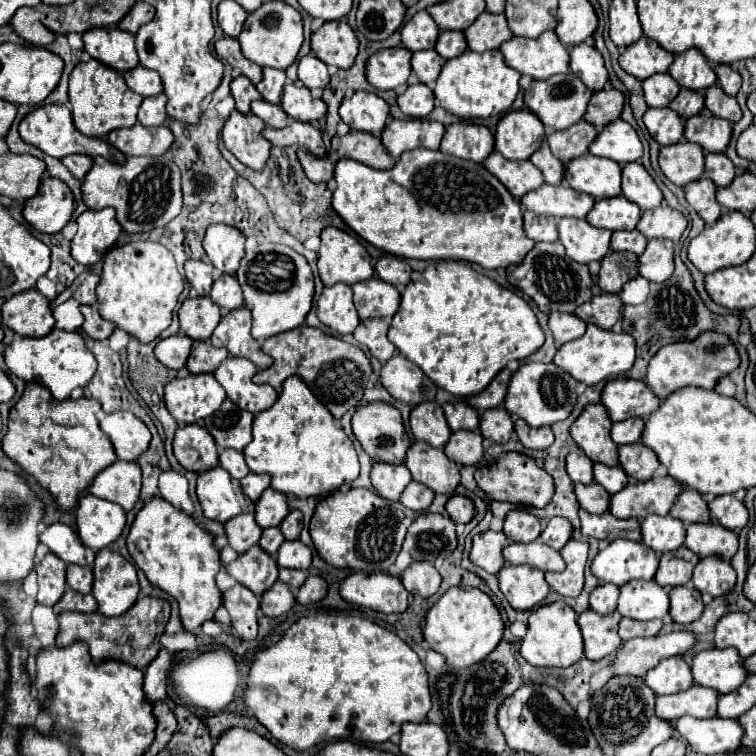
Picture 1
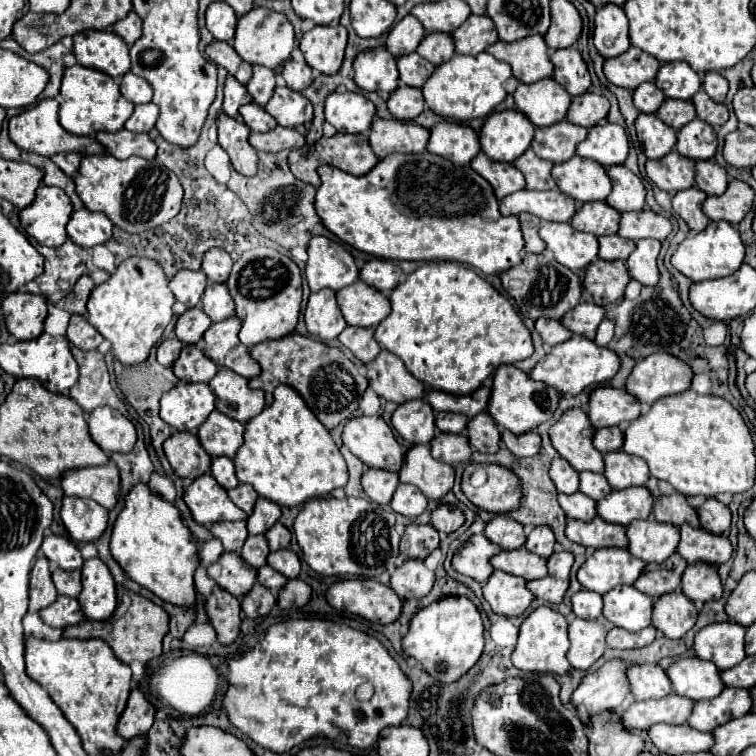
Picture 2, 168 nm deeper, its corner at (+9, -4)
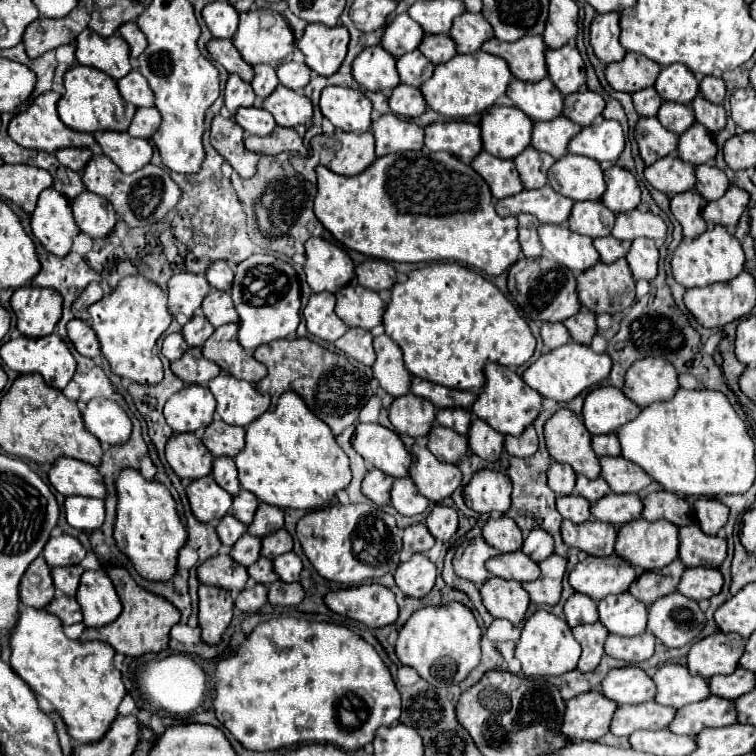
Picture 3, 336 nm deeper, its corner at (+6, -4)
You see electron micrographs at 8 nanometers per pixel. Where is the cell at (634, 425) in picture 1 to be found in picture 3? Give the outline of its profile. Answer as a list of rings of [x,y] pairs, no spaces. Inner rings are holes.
[[[605,434],[605,436],[593,436],[591,446],[597,456],[619,456],[619,438],[617,434]]]

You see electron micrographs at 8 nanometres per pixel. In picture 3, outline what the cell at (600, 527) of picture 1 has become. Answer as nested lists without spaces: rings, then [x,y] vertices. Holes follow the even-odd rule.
[[[563,520],[561,524],[563,542],[567,546],[579,548],[593,556],[609,556],[615,552],[615,540],[617,530],[615,526],[599,520],[587,520],[583,524],[573,524],[569,520]]]

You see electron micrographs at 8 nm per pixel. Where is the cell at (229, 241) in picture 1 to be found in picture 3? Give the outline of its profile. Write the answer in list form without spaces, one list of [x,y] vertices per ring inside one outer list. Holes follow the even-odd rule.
[[[217,260],[207,268],[207,280],[217,290],[231,290],[233,270],[227,260]]]

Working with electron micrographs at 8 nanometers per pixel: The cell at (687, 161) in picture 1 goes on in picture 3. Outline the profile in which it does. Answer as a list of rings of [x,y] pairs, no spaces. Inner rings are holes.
[[[665,156],[645,168],[645,178],[655,190],[675,196],[695,186],[695,166],[681,162],[677,156]]]

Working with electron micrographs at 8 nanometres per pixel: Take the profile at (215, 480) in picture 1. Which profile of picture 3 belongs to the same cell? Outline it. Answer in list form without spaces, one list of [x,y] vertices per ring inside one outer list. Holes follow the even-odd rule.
[[[213,476],[193,480],[185,492],[191,504],[191,512],[199,522],[217,522],[231,508],[231,494],[217,486]]]

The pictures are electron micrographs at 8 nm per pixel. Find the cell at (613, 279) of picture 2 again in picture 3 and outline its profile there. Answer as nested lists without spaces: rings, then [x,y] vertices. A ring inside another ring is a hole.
[[[621,258],[621,260],[611,262],[611,264],[597,262],[589,270],[581,272],[577,276],[577,292],[579,292],[581,304],[587,306],[589,310],[593,310],[595,314],[623,312],[625,308],[629,308],[635,302],[635,280],[633,280],[633,274],[627,266],[627,260]]]

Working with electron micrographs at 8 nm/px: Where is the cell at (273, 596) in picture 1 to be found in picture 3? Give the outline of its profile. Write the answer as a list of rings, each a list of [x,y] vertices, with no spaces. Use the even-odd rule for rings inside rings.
[[[255,584],[253,588],[245,588],[243,592],[237,594],[235,608],[243,610],[243,612],[259,612],[267,604],[267,594],[269,594],[269,590],[263,584]]]

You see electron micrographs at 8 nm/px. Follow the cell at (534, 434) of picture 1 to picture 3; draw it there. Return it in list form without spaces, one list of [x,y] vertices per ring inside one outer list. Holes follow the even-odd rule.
[[[527,426],[521,436],[505,436],[505,450],[517,458],[529,458],[537,452],[539,440],[533,426]]]

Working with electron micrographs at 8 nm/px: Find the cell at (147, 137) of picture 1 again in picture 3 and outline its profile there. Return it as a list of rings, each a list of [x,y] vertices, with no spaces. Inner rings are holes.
[[[95,132],[93,136],[103,154],[107,154],[125,174],[151,162],[153,146],[145,138],[133,138],[127,132]]]

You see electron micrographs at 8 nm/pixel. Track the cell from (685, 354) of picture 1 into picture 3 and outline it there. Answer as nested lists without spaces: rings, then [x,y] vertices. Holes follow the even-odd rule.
[[[643,358],[627,370],[623,392],[641,408],[645,408],[653,402],[671,400],[677,388],[677,370],[669,360]]]

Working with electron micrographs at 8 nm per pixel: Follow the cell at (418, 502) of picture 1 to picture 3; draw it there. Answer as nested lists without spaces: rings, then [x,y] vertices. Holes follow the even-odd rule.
[[[399,478],[393,482],[391,502],[393,502],[393,508],[403,516],[421,514],[429,506],[429,500],[423,494],[419,494],[411,478]]]

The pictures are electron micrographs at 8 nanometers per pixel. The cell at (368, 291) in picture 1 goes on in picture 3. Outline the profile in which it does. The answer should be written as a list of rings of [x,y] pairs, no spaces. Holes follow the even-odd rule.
[[[357,280],[349,282],[349,286],[341,288],[335,296],[337,296],[335,314],[349,328],[371,330],[383,324],[385,302],[379,298],[377,292],[361,286]]]

